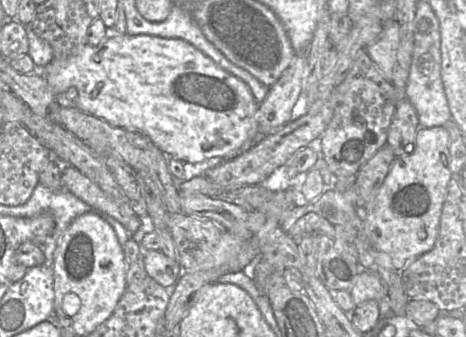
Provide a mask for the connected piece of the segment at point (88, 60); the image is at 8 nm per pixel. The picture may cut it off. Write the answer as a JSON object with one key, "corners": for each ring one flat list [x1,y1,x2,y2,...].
{"corners":[[127,34,106,37,97,46,82,46,65,60,53,59,43,68,37,69,35,73,42,75,56,97,58,94,63,94,68,88,75,87,77,90,77,97,72,108,77,108,83,113,104,120,113,127,139,131,145,134,151,142,168,157,176,158,182,162,200,163,212,158,232,159,250,149,257,140,263,139,258,138,257,113,259,103,254,99,249,87,237,77,218,67,200,50,180,39,167,39,148,35,132,36]]}

